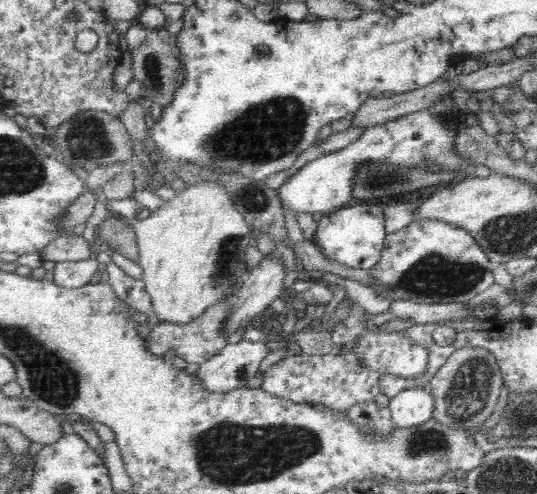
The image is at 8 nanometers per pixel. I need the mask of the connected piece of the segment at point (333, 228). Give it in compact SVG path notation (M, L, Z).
M356 205L342 207L330 213L324 213L317 223L317 247L322 249L330 260L338 261L348 267L370 270L380 261L385 230L384 211L378 205Z

